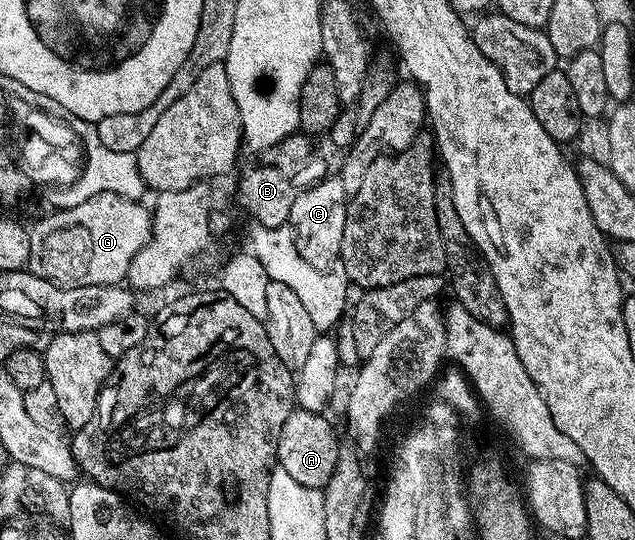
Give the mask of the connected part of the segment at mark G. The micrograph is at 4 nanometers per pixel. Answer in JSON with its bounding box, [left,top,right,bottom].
[27,192,152,287]

